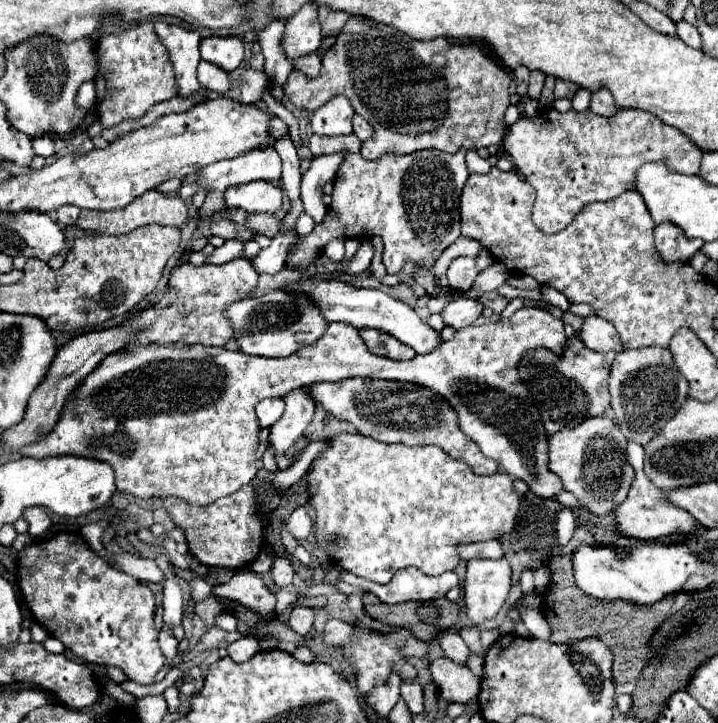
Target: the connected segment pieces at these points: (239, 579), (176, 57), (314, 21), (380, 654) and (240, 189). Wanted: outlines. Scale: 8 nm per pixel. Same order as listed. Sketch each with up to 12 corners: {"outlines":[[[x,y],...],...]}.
{"outlines":[[[252,570],[234,572],[216,596],[236,600],[266,618],[276,596]],[[156,22],[180,96],[206,94],[196,80],[200,34]],[[304,4],[286,20],[288,60],[318,50],[318,6]],[[330,620],[324,642],[342,648],[362,696],[390,672],[416,678],[400,646],[406,636],[354,630]],[[256,180],[226,190],[232,210],[274,214],[282,188]]]}

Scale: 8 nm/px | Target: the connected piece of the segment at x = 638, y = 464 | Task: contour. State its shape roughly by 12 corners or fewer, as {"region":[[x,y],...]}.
{"region":[[628,444],[636,478],[614,510],[616,528],[638,540],[690,536],[698,522],[674,508],[642,472],[644,448]]}

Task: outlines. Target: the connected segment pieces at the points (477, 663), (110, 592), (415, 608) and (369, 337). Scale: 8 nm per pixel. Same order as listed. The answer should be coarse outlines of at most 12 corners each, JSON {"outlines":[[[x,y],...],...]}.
{"outlines":[[[468,654],[468,666],[478,678],[484,672],[482,654]],[[58,534],[18,586],[68,652],[152,684],[154,594]],[[364,594],[366,614],[424,642],[458,622],[446,598],[386,606]],[[360,330],[370,352],[412,360],[416,352],[386,332]]]}

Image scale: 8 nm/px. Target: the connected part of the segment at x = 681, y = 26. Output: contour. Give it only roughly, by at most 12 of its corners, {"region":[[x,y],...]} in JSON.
{"region":[[676,22],[676,36],[692,48],[702,44],[696,28]]}

